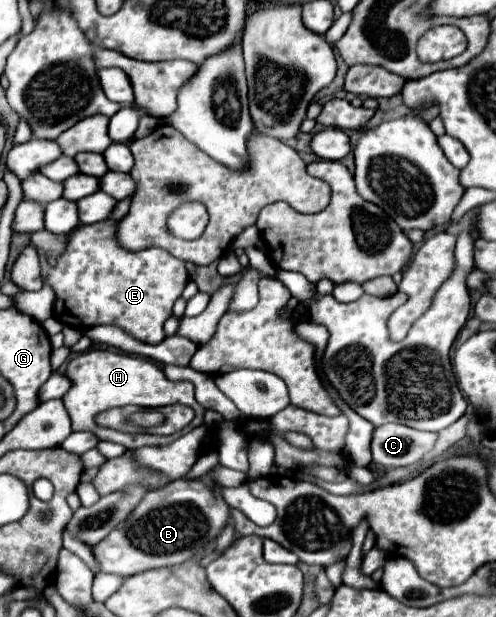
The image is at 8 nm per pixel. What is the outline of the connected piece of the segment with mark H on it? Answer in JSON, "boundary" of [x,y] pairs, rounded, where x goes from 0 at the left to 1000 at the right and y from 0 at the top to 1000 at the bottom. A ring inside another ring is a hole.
{"boundary":[[[188,564],[177,571],[157,574],[149,583],[141,583],[137,613],[145,613],[145,632],[129,639],[129,658],[141,671],[145,681],[145,697],[177,697],[194,703],[202,713],[218,716],[238,716],[254,723],[258,729],[274,729],[286,723],[315,723],[319,707],[302,703],[258,703],[258,700],[238,700],[226,694],[206,694],[194,687],[194,671],[206,668],[210,661],[230,661],[230,658],[250,658],[250,655],[278,655],[278,658],[335,658],[335,655],[375,655],[391,661],[395,674],[383,684],[371,700],[391,697],[411,687],[411,661],[395,652],[391,645],[391,622],[379,616],[343,616],[331,600],[313,585],[280,575],[256,574],[252,571],[222,571],[222,566]]]}

